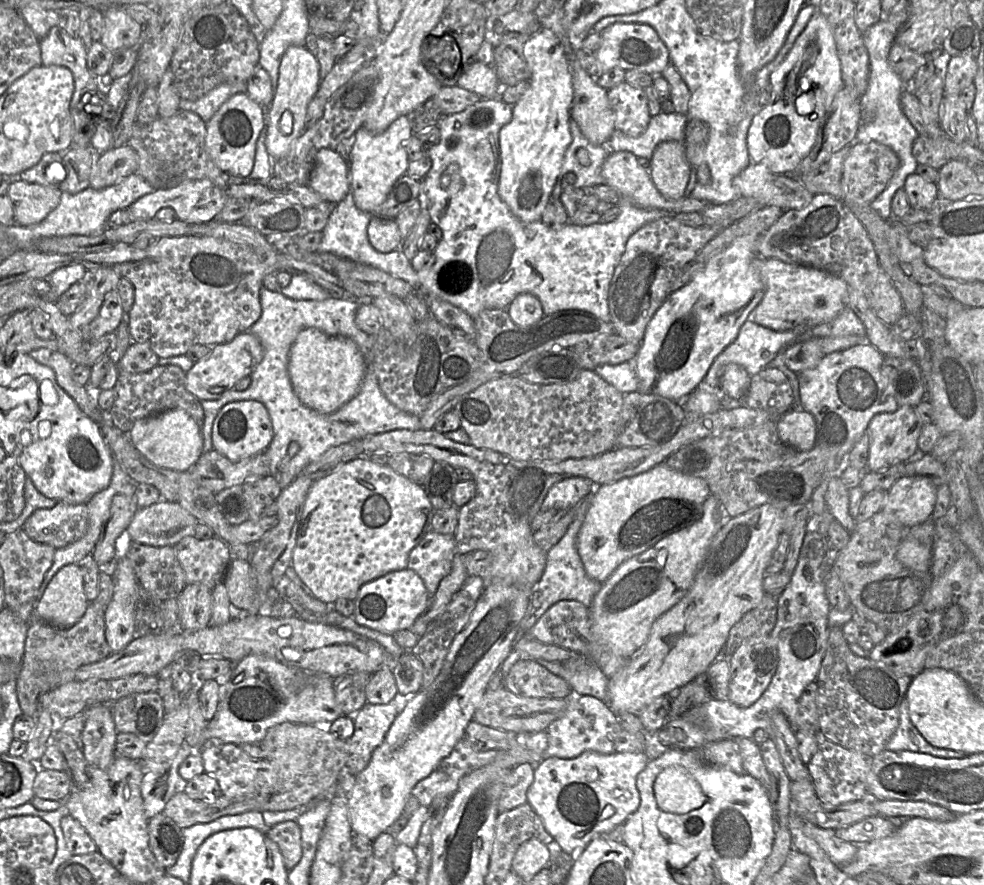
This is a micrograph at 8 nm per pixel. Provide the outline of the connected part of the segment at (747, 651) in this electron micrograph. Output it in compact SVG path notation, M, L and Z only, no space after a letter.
M770 635L751 637L744 641L729 658L728 700L742 708L751 706L767 689L777 665L777 647Z

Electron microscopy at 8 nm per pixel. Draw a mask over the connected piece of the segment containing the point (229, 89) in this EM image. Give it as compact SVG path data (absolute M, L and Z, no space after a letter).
M247 82L220 84L196 101L181 99L179 110L191 111L207 123L226 101L238 93L247 93Z

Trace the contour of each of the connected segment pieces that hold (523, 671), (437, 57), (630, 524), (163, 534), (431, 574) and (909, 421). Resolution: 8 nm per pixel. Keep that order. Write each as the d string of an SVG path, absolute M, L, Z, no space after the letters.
M518 660L505 676L504 686L520 697L563 699L573 693L570 685L563 678L551 673L536 660Z
M453 36L433 38L428 45L428 59L443 76L454 76L461 63L461 54Z
M664 462L646 472L614 483L595 485L587 500L585 517L576 542L586 573L604 583L629 558L647 550L662 538L694 524L701 517L703 503L710 494L709 485L703 478L676 471Z
M160 494L157 503L137 510L126 532L134 542L175 546L183 538L194 536L198 523L180 504L166 501Z
M431 530L410 551L407 568L422 579L432 596L441 580L451 572L454 554L454 537Z
M899 406L895 412L878 413L872 417L868 426L869 456L867 470L871 472L884 470L894 464L905 463L916 456L917 440L922 425L917 420L911 406Z

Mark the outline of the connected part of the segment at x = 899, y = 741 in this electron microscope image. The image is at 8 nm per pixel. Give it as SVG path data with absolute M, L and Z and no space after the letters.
M905 698L899 706L898 727L886 744L885 749L889 751L910 751L947 759L961 759L967 755L960 751L936 748L927 742L912 724L908 702Z

